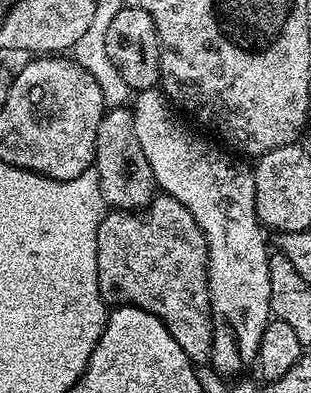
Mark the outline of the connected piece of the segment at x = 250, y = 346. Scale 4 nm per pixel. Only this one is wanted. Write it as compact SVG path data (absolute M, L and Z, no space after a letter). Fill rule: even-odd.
M160 89L140 91L132 99L131 111L134 120L134 134L142 146L143 155L150 162L156 185L168 197L179 200L179 204L191 214L195 224L205 236L205 246L209 249L209 265L207 266L209 316L213 320L213 343L209 353L209 362L221 374L244 375L246 373L244 370L256 363L259 340L263 340L263 328L267 328L271 320L269 308L269 297L271 296L269 259L271 254L270 251L265 251L265 242L261 239L263 227L257 220L253 170L245 167L241 162L236 162L236 160L241 160L222 152L216 145L208 146L204 142L206 141L204 137L196 138L187 127L180 126L173 119L174 107Z

